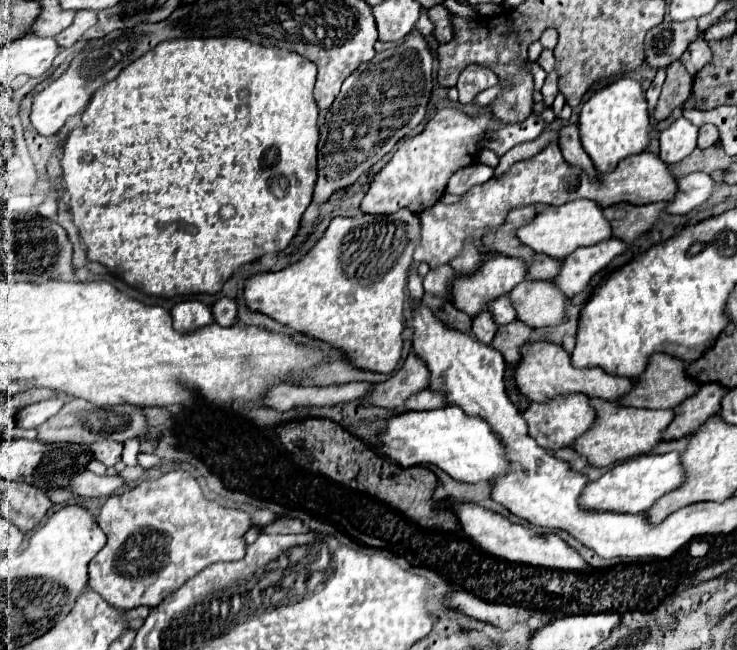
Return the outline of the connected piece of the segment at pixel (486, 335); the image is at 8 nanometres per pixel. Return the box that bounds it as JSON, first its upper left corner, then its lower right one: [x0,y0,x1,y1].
[475,310,497,344]

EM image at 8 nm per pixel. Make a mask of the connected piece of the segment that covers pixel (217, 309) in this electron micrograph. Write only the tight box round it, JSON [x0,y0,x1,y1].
[213,298,237,326]

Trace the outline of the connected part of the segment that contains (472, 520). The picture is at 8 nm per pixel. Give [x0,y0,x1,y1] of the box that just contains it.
[457,504,589,570]

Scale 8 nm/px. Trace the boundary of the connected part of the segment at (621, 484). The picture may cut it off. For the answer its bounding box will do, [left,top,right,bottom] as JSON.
[581,452,687,512]

